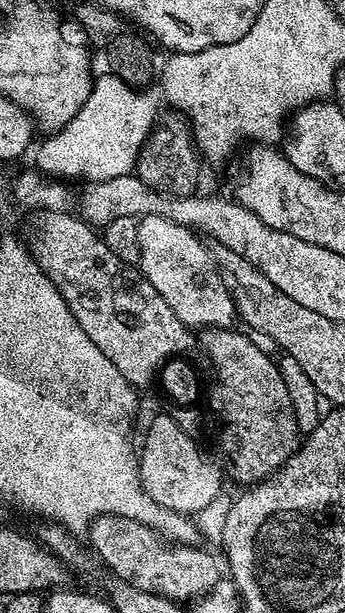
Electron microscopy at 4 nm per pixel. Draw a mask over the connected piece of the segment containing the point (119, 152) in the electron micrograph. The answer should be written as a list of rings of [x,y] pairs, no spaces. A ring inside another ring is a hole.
[[[105,75],[96,76],[83,109],[63,129],[46,134],[45,140],[36,144],[37,167],[43,174],[57,179],[85,179],[81,181],[90,184],[123,177],[136,168],[141,146],[159,119],[157,95],[136,91],[136,86],[126,80]]]

